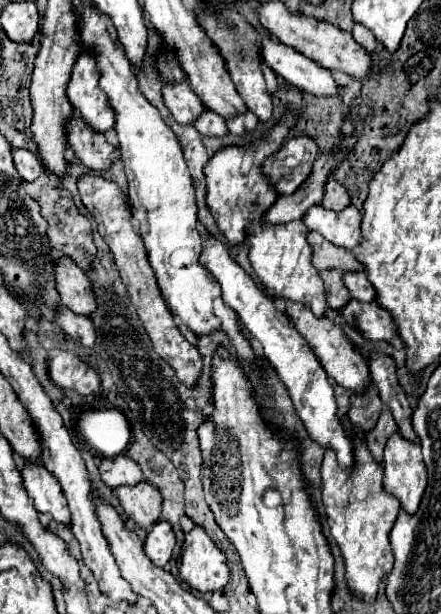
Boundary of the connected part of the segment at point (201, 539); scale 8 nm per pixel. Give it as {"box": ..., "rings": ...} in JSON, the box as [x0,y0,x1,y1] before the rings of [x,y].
{"box":[179,525,229,593],"rings":[[[199,525],[185,533],[179,555],[179,575],[191,589],[201,593],[223,589],[229,581],[225,555]]]}

